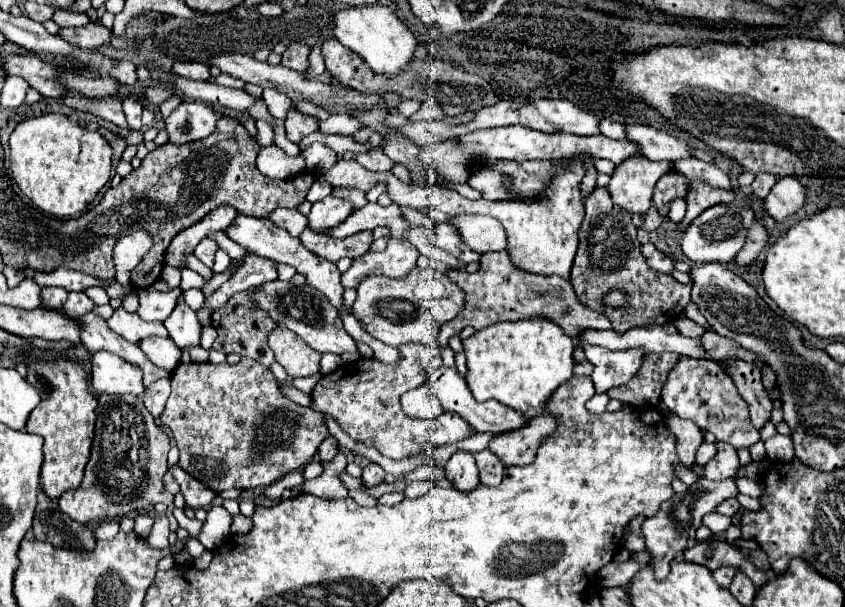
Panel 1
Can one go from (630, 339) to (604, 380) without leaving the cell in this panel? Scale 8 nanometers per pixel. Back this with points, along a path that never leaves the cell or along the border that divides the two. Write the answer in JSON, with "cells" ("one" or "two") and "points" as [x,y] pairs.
{"cells":"two","points":[[580,345],[588,344],[593,346],[600,346],[601,348],[608,348],[612,351],[637,349],[642,350],[644,353],[646,353],[646,355]]}

